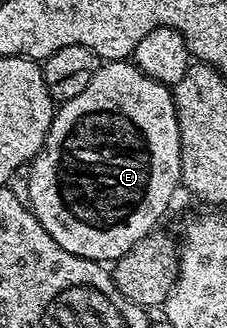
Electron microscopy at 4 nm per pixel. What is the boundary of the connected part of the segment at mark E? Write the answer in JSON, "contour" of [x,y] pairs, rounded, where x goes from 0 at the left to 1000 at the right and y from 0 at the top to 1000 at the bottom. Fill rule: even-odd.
{"contour":[[[586,189],[441,192],[392,262],[339,299],[282,305],[247,326],[189,451],[128,509],[128,631],[163,677],[216,701],[216,726],[269,762],[357,787],[529,793],[621,726],[687,704],[683,680],[731,652],[771,582],[797,573],[797,409],[758,271],[656,238]]]}

